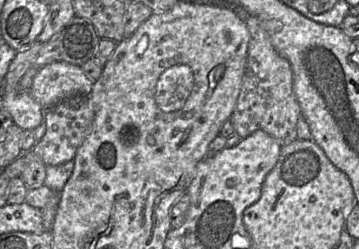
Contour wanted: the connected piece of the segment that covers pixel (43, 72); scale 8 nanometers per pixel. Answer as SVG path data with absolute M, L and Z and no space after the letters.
M53 62L38 70L30 93L46 110L68 97L89 95L93 83L81 66L68 62Z

